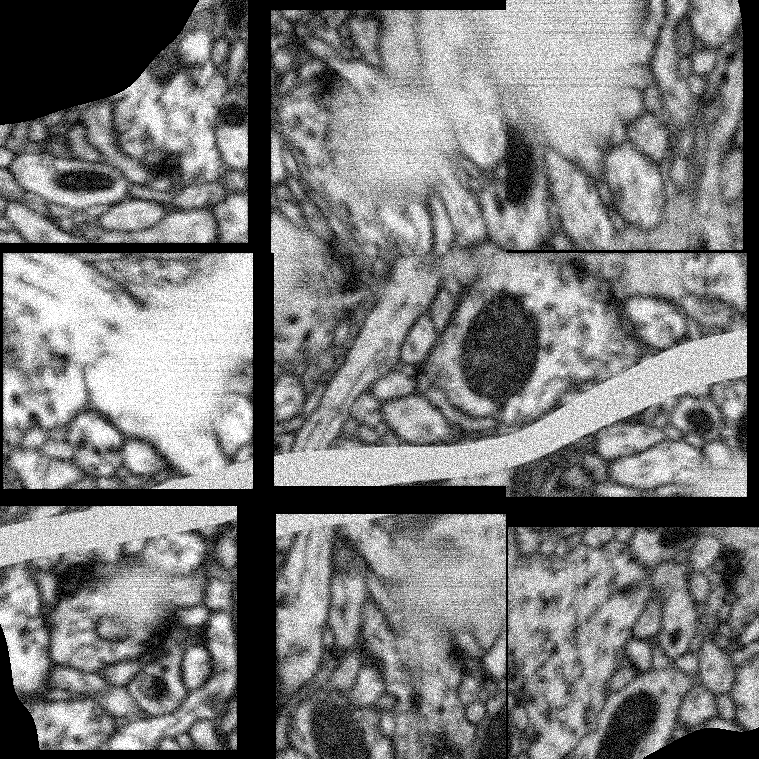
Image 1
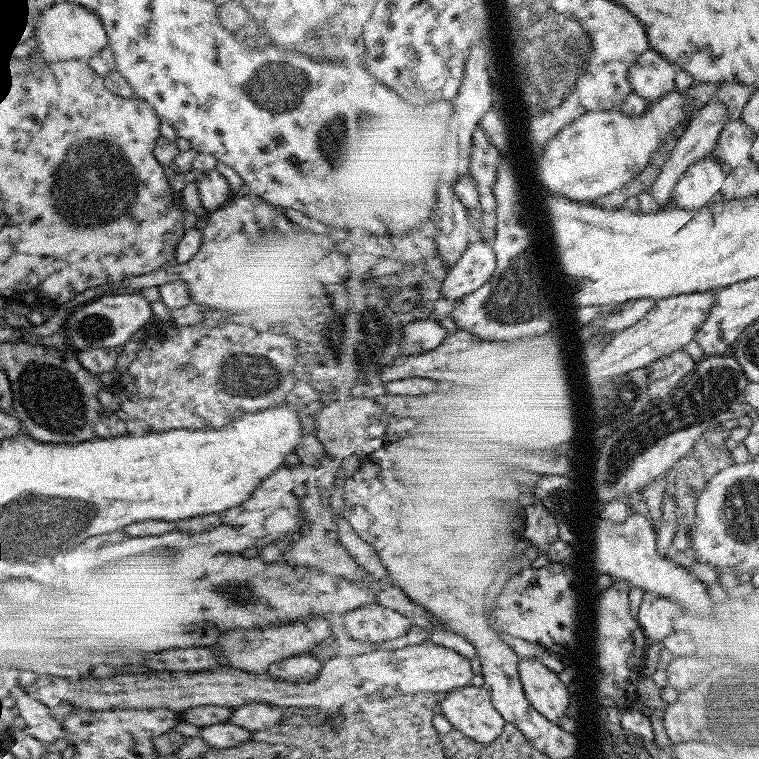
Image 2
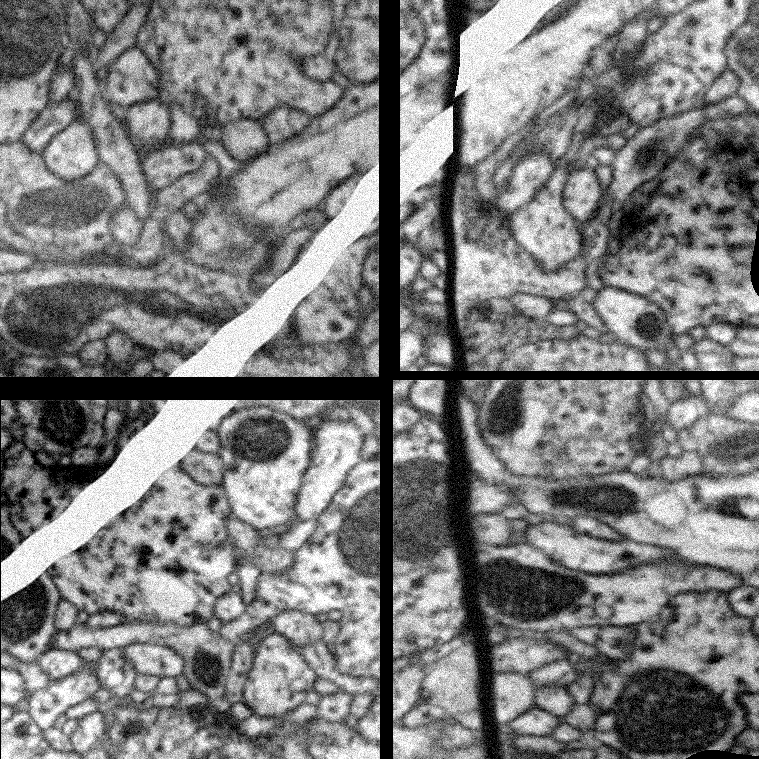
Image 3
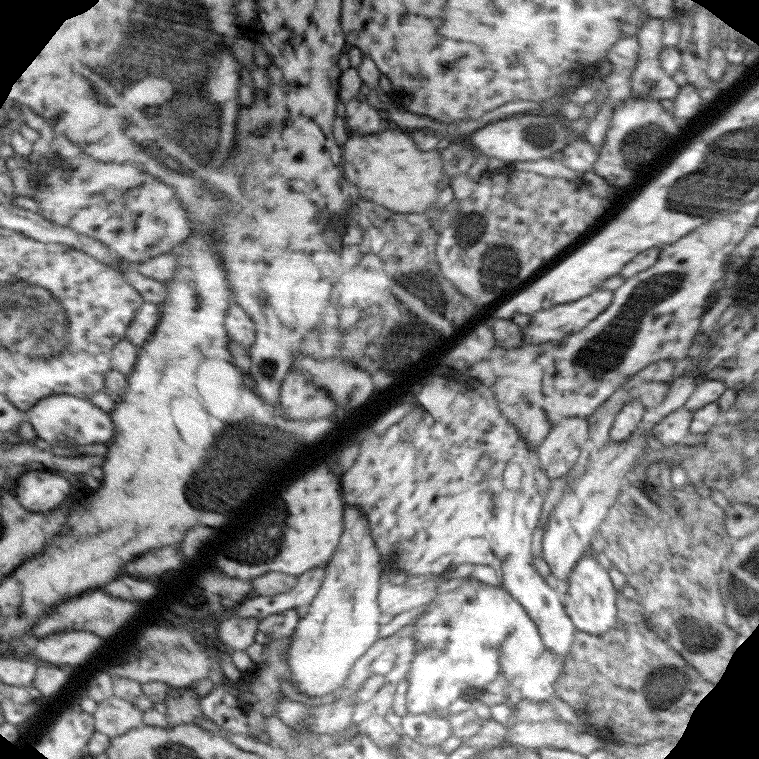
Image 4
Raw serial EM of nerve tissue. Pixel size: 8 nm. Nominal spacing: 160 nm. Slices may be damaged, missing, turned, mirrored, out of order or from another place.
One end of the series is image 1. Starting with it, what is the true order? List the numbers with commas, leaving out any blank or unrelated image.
1, 3, 4, 2

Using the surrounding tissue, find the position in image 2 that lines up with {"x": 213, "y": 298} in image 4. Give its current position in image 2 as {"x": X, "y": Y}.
{"x": 457, "y": 160}

